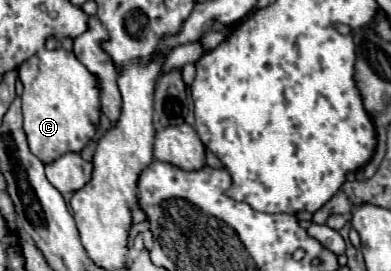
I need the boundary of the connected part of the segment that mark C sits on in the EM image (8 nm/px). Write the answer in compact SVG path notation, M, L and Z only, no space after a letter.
M64 49L38 51L18 69L18 77L24 83L22 115L24 133L30 151L44 163L52 163L64 153L80 153L88 141L96 135L100 123L100 89L96 89L96 77L76 59L74 53Z

